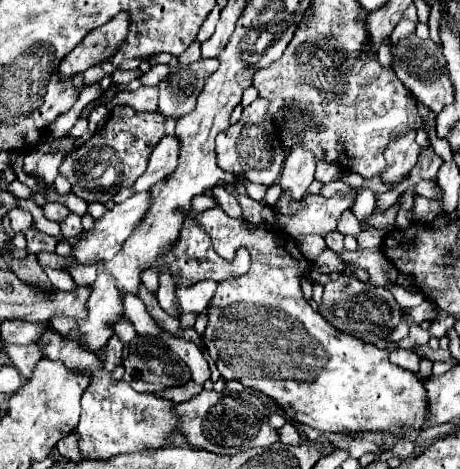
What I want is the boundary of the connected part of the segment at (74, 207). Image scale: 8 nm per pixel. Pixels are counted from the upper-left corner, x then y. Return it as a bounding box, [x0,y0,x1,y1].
[48,191,88,217]

